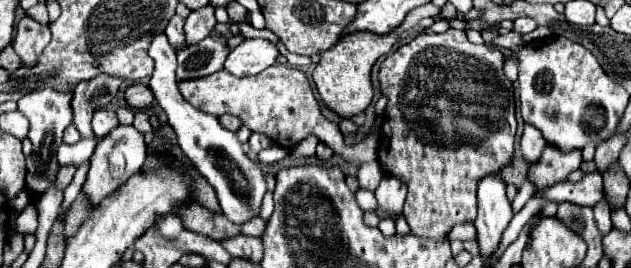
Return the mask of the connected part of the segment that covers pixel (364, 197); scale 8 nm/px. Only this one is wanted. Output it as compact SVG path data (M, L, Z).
M358 189L356 193L356 201L358 205L364 209L364 211L376 211L378 205L376 205L376 197L372 191L366 191L366 189Z

